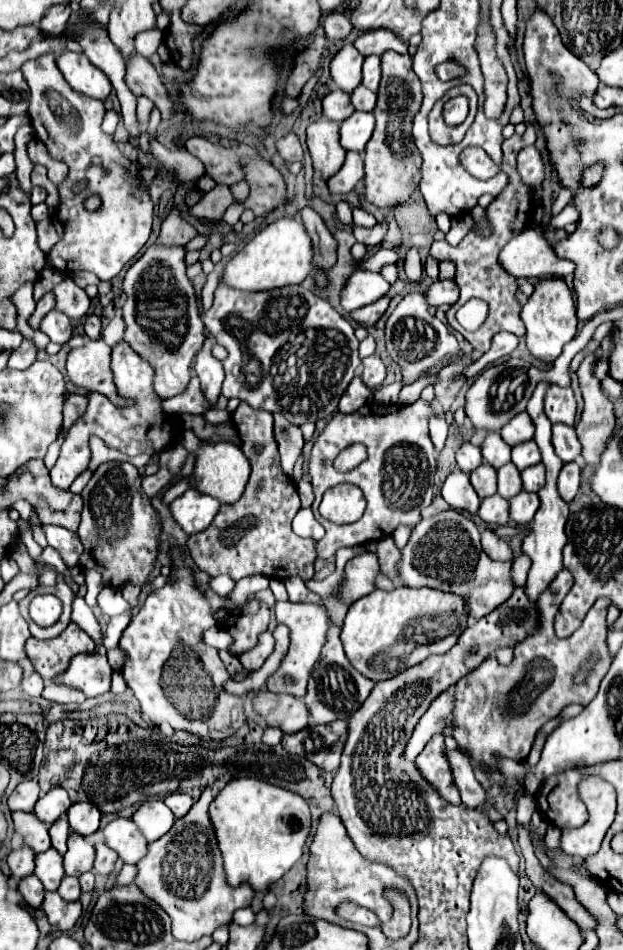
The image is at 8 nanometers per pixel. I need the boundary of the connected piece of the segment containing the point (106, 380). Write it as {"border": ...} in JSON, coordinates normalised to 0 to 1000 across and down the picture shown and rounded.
{"border":[[[140,358],[133,366],[111,371],[108,396],[127,408],[178,417],[175,421],[181,421],[185,425],[207,425],[201,419],[188,417],[175,383],[178,366],[165,358]]]}

